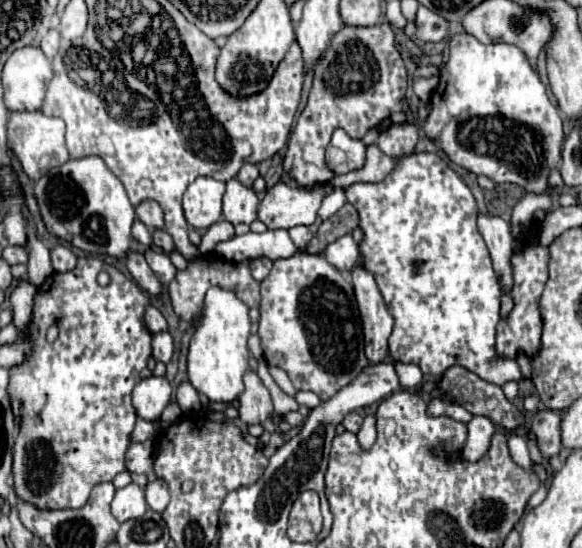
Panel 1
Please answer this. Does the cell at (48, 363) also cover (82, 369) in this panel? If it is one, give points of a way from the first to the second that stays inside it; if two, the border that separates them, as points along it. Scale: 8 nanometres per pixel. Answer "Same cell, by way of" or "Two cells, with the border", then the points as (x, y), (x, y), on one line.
Same cell, by way of (43, 382), (62, 374)

